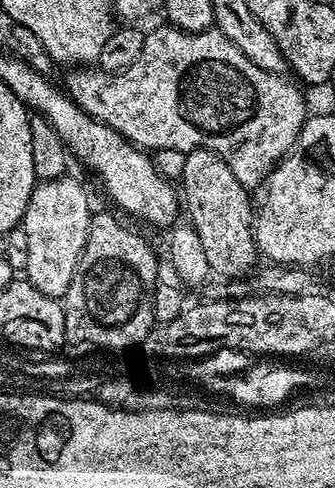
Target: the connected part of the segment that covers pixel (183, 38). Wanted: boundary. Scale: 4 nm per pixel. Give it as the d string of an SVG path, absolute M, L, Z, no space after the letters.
M172 24L164 25L159 27L158 30L152 31L150 29L146 33L143 52L139 52L139 60L135 60L135 64L131 64L125 70L116 72L100 68L70 69L73 71L65 78L64 89L69 97L77 103L80 110L86 110L92 118L107 124L112 130L123 135L128 142L133 143L134 146L140 146L146 152L156 152L163 148L179 148L186 152L191 150L214 150L219 156L223 156L223 160L227 160L227 168L231 168L231 172L235 172L235 180L239 180L239 184L243 184L245 189L250 192L256 191L264 183L266 176L273 170L273 167L297 143L297 137L307 117L305 98L301 95L300 90L302 87L296 81L293 81L294 83L288 82L285 76L281 74L272 74L263 68L259 68L259 64L251 64L251 60L247 60L247 56L243 56L243 52L239 52L239 48L235 48L235 44L231 44L231 40L227 40L227 36L223 36L220 30L216 28L204 30L198 34L189 34L186 30L178 30Z

